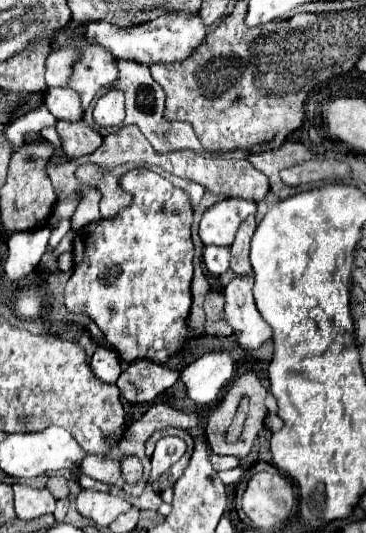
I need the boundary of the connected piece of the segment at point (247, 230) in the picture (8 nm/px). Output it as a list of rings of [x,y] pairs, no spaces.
[[[249,216],[239,226],[237,238],[231,246],[231,270],[237,276],[251,276],[253,274],[251,262],[249,262],[249,242],[251,242],[251,236],[253,236],[255,228],[257,228],[257,220],[255,220],[255,216]]]

